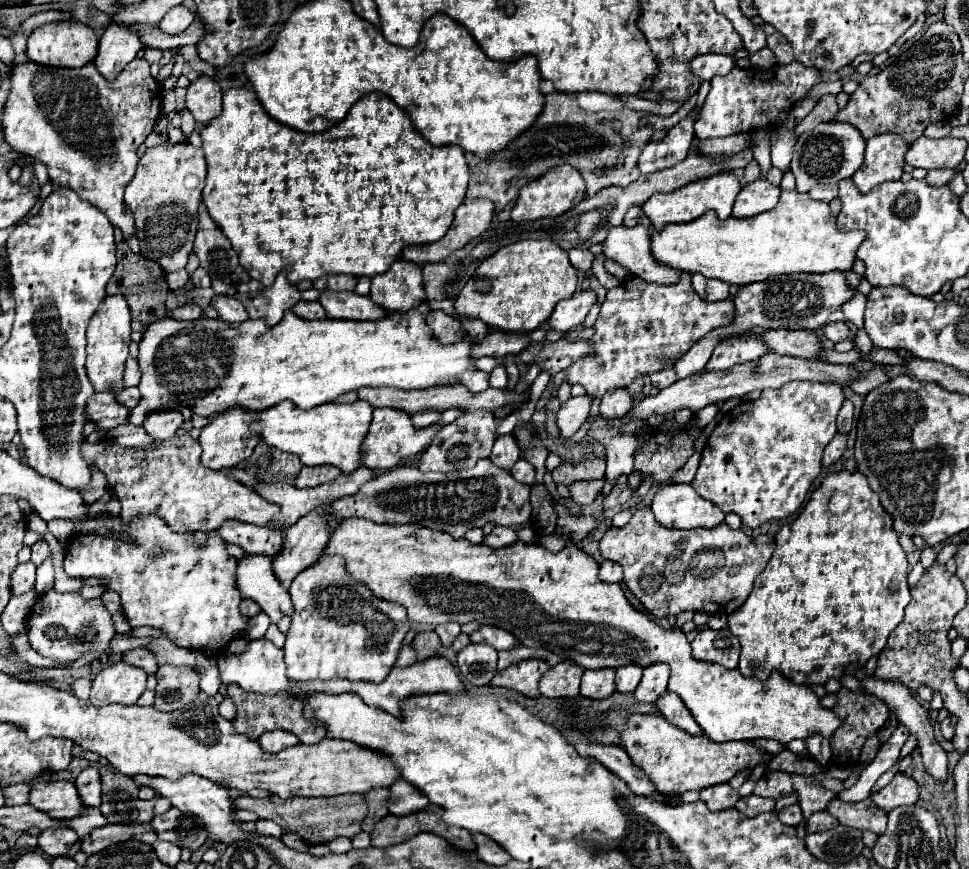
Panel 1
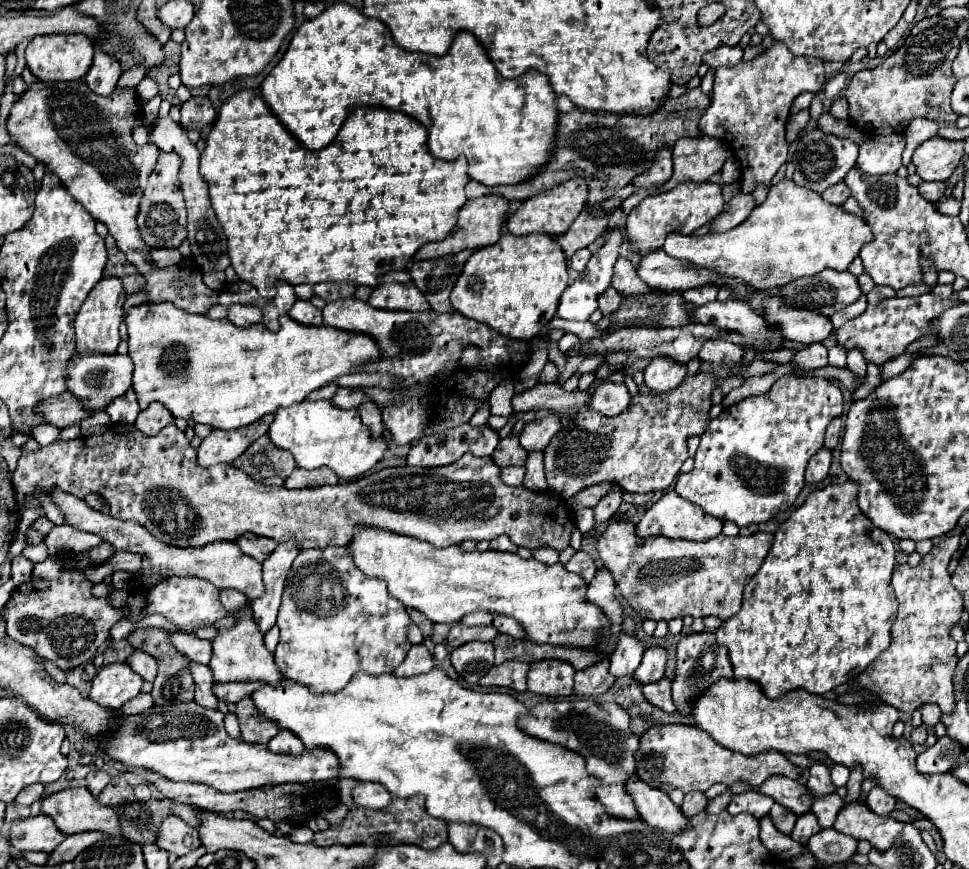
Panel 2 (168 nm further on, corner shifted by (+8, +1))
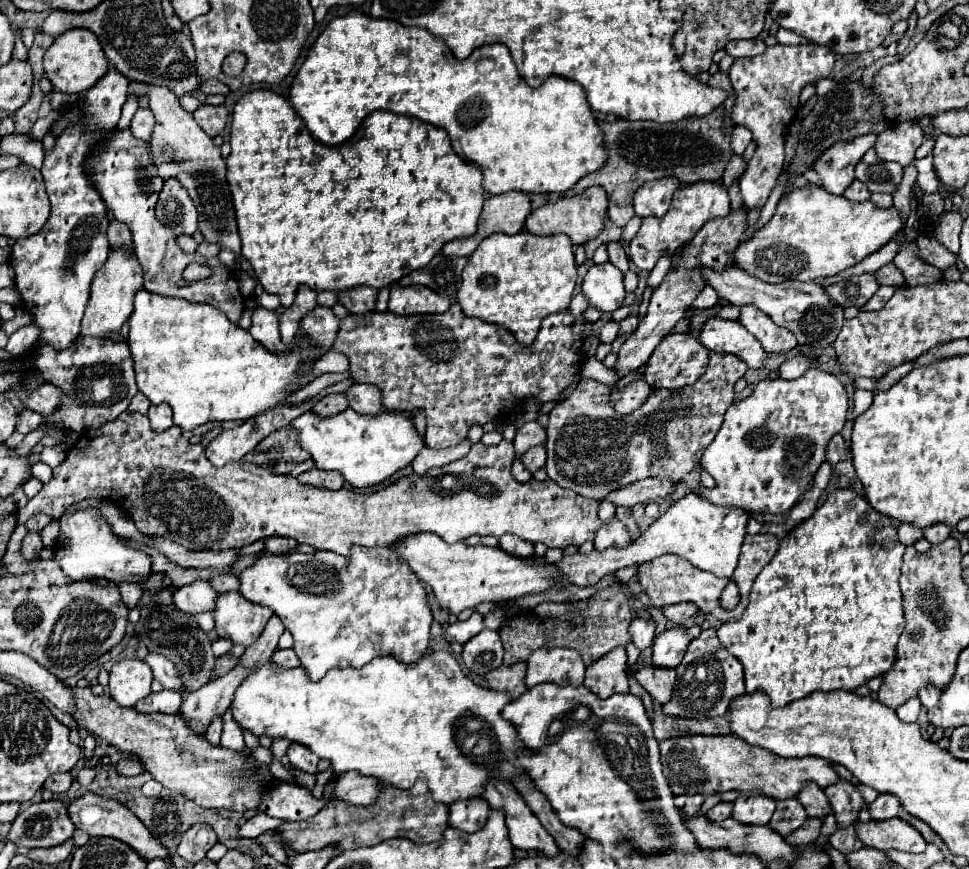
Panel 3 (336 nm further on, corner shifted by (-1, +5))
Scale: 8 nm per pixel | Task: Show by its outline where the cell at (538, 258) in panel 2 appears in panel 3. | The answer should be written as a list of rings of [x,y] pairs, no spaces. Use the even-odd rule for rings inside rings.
[[[529,232],[513,236],[493,234],[469,256],[455,300],[465,316],[491,322],[511,332],[519,344],[529,346],[545,316],[569,308],[577,284],[577,266],[569,236],[539,238]]]

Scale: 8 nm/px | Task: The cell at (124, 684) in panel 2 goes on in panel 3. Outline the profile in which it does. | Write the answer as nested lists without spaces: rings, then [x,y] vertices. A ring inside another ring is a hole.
[[[121,660],[121,662],[113,664],[113,668],[109,672],[111,698],[121,706],[135,706],[137,700],[147,698],[151,694],[151,682],[153,682],[151,668],[143,660]]]

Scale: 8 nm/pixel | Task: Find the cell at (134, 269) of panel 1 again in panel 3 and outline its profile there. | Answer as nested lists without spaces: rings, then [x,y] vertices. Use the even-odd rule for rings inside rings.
[[[111,220],[109,228],[107,228],[107,238],[109,238],[111,248],[117,248],[117,250],[119,248],[129,248],[129,250],[133,250],[131,230],[125,224],[117,222],[117,220]]]

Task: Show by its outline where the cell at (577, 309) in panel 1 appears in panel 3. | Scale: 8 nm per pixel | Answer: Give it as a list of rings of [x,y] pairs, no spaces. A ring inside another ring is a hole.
[[[611,262],[591,268],[581,286],[591,306],[597,306],[601,312],[613,312],[623,304],[623,272],[617,270]]]

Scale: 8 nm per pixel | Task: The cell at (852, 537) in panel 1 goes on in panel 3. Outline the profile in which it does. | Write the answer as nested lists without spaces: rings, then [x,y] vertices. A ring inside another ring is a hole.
[[[849,488],[831,492],[827,496],[827,500],[815,510],[815,514],[809,520],[795,526],[791,530],[791,534],[781,540],[781,546],[779,546],[777,554],[773,556],[773,560],[755,578],[753,588],[751,588],[751,596],[749,596],[749,606],[745,608],[741,620],[723,622],[717,628],[717,636],[719,636],[721,644],[743,664],[747,694],[765,692],[771,698],[771,704],[781,708],[793,700],[801,700],[807,694],[817,692],[817,690],[821,690],[821,692],[855,690],[855,688],[863,686],[865,682],[869,682],[871,678],[885,674],[895,662],[895,646],[897,646],[897,640],[899,640],[903,626],[905,626],[903,606],[901,606],[903,598],[901,598],[901,590],[899,590],[899,574],[901,574],[903,552],[905,552],[905,546],[899,542],[897,528],[893,526],[893,522],[887,516],[881,516],[879,512],[875,512],[863,496],[859,496],[855,490],[849,490]]]

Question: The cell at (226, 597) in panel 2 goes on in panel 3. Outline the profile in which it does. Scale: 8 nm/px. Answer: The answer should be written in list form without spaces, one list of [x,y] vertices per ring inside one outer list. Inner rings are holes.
[[[233,574],[213,576],[209,582],[213,584],[213,588],[215,588],[217,592],[233,592],[233,590],[239,590],[239,578],[233,576]]]

